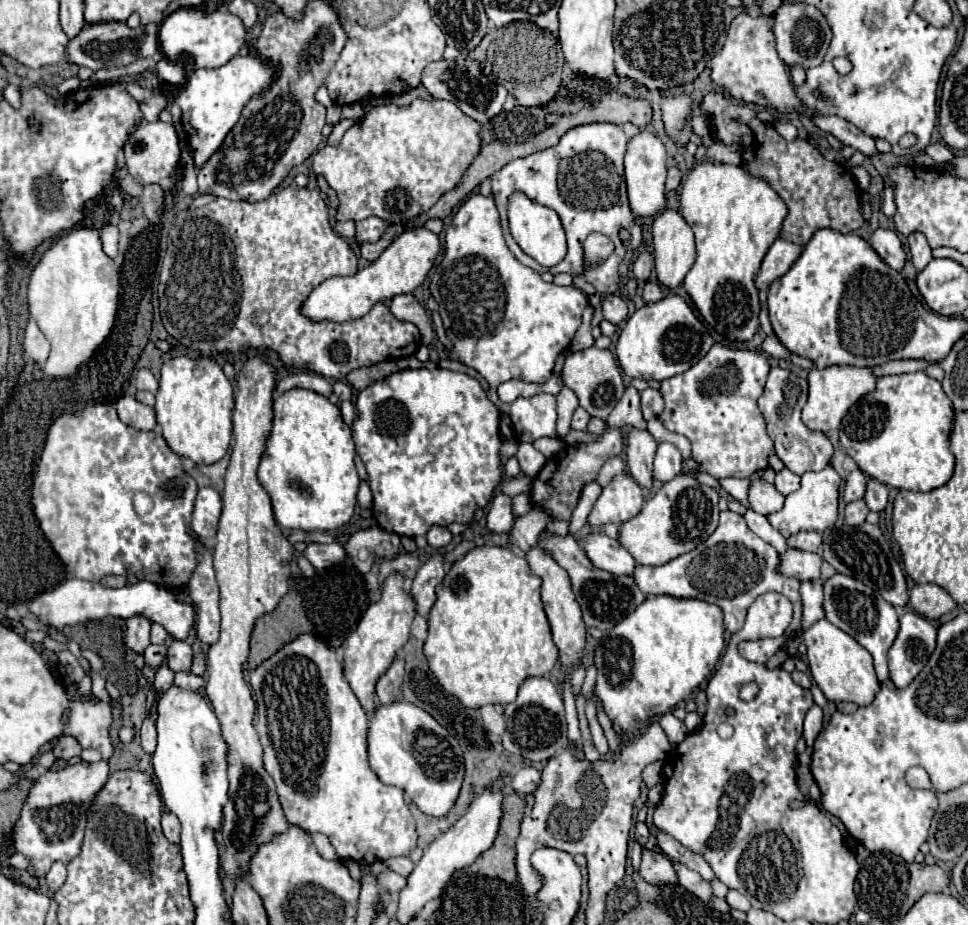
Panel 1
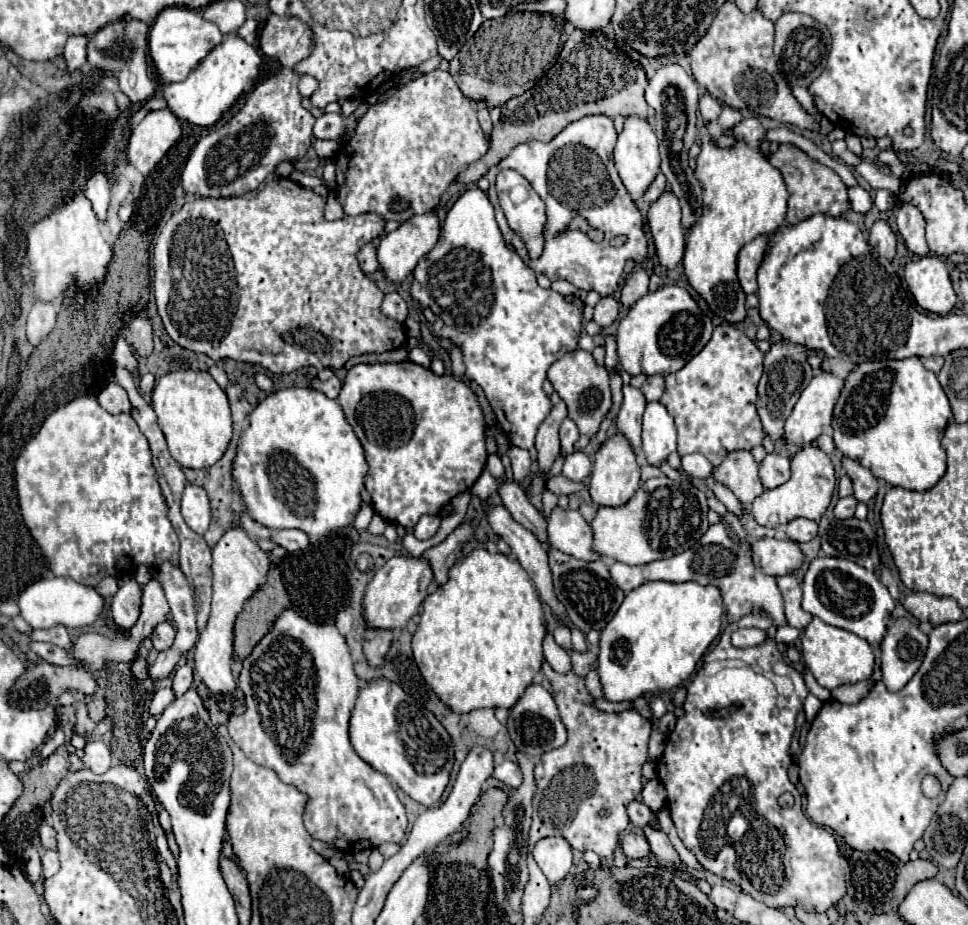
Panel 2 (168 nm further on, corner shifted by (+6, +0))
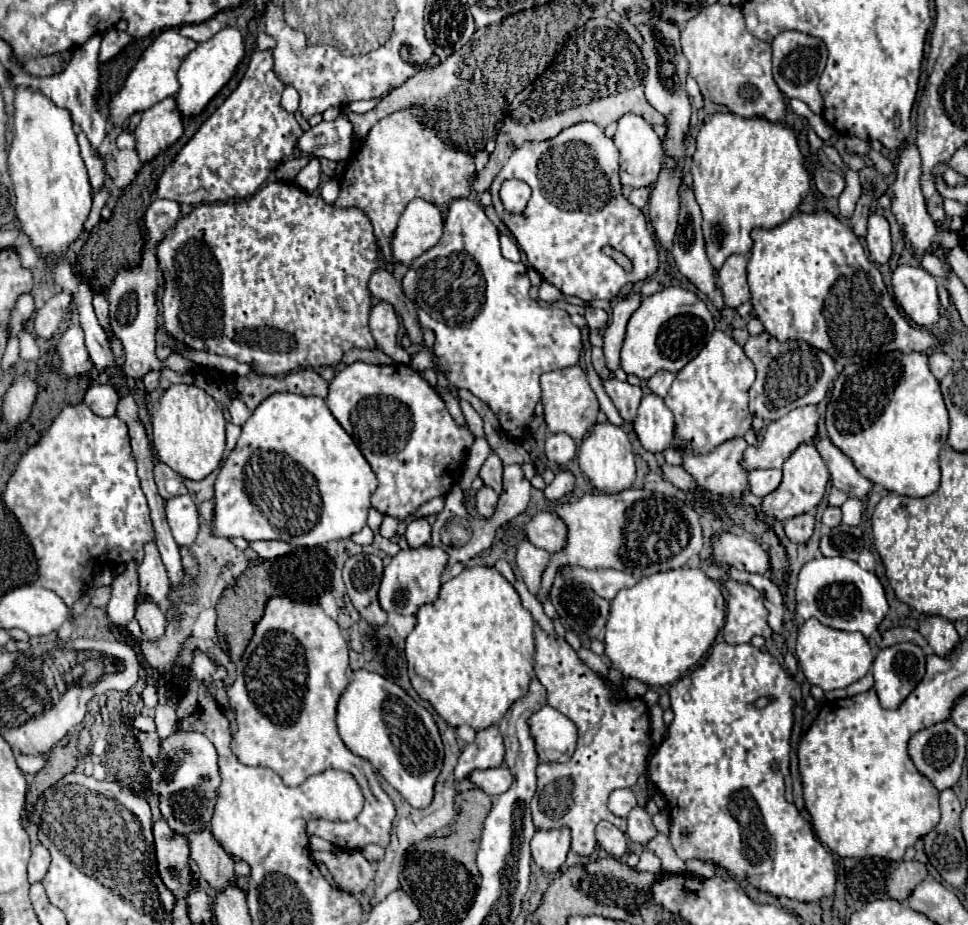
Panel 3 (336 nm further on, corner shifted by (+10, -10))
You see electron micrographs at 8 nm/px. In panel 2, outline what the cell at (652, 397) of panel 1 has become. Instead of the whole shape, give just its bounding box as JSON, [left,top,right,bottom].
[642,376,664,400]

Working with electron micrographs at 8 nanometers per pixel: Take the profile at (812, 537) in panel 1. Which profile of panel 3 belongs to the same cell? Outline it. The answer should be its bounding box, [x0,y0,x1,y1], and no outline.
[784,514,814,544]

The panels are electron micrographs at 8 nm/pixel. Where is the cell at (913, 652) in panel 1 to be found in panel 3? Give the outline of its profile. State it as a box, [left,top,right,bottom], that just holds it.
[872,642,924,708]

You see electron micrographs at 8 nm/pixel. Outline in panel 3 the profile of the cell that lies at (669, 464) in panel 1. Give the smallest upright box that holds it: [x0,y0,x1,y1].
[634,394,674,454]

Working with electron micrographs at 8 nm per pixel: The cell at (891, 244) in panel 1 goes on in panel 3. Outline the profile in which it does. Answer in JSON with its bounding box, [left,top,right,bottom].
[866,212,892,264]

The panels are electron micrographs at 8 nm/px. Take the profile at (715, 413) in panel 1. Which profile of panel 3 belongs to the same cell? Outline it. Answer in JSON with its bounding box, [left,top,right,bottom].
[664,330,756,454]

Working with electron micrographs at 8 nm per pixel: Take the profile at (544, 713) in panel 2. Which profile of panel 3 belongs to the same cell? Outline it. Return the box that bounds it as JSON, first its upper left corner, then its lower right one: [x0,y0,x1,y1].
[528,706,576,762]

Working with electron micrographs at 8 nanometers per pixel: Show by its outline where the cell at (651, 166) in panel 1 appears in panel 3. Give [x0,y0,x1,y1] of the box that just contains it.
[614,114,662,188]

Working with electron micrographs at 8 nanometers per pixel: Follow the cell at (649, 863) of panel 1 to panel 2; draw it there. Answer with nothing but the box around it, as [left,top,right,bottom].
[620,832,650,860]

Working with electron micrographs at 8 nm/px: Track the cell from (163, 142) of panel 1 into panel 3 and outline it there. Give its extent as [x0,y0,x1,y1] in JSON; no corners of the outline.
[134,96,182,164]

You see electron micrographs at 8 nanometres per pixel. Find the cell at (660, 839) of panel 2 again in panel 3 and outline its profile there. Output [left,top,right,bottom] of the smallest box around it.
[626,806,658,846]

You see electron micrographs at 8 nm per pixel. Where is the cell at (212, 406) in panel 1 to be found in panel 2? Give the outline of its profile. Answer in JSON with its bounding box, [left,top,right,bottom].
[152,368,232,468]

